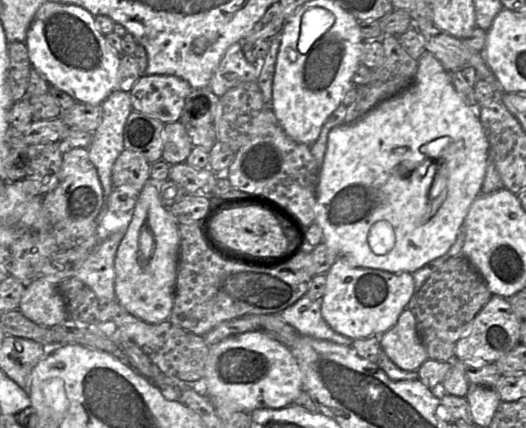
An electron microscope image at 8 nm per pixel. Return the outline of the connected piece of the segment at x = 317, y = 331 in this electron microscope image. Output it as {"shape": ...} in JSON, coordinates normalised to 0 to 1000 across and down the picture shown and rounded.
{"shape":[[[580,687],[557,713],[523,736],[530,736],[542,755],[559,764],[570,783],[669,811],[669,792],[633,773],[614,745],[610,699],[595,701]]]}

